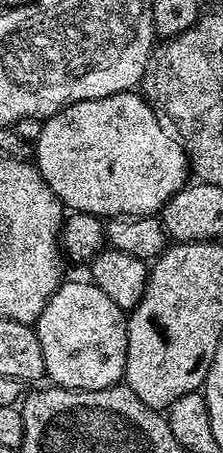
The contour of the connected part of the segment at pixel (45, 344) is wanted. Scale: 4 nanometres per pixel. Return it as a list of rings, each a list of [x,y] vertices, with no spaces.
[[[80,280],[61,283],[34,327],[38,342],[42,342],[42,358],[46,358],[46,376],[53,385],[85,392],[113,388],[124,380],[128,316],[96,284]]]

